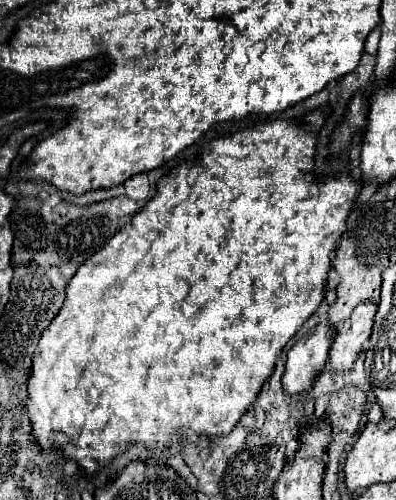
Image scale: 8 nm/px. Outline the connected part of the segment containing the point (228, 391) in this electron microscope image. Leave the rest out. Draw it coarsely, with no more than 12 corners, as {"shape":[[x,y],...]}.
{"shape":[[209,143],[65,285],[25,409],[95,475],[225,437],[359,183]]}

